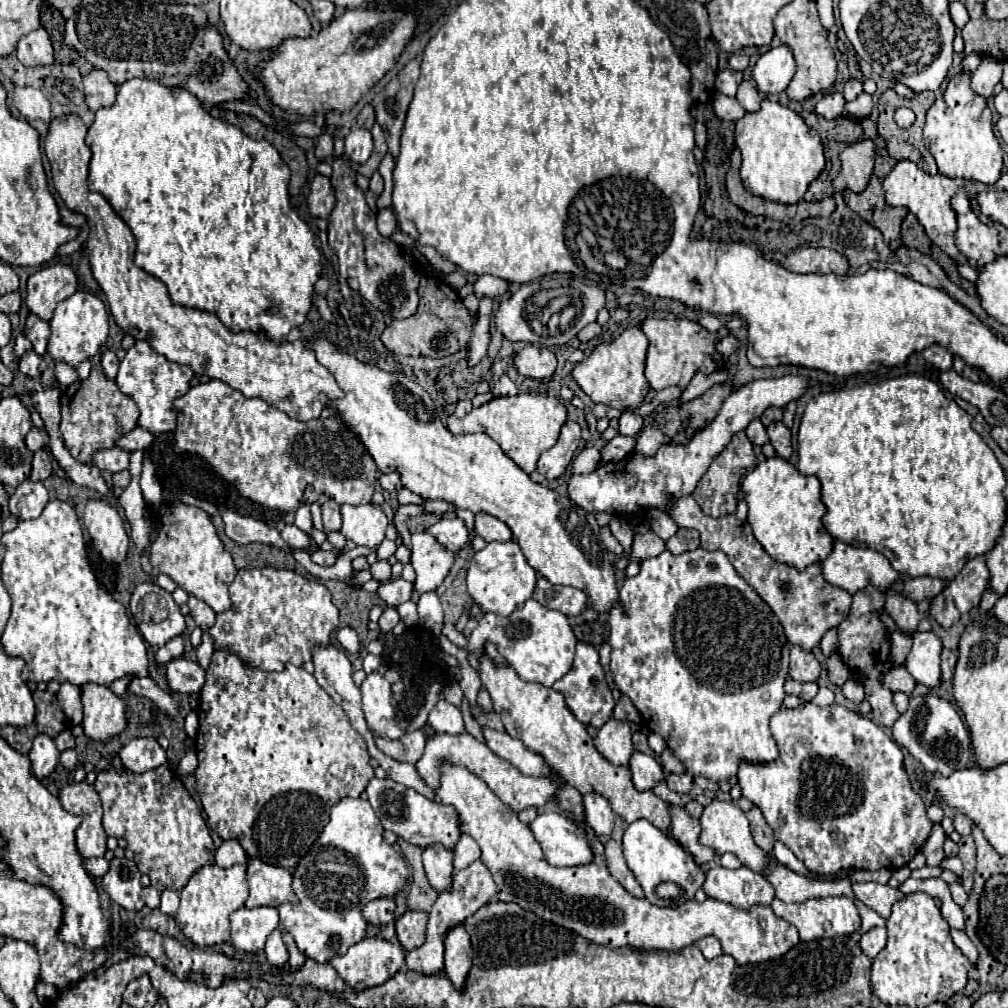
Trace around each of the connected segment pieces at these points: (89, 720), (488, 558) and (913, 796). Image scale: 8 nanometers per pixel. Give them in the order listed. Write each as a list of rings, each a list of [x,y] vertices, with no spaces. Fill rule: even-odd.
[[[86,683],[82,689],[84,705],[84,733],[94,741],[110,741],[114,735],[120,735],[126,725],[126,703],[112,693],[106,685]]]
[[[516,541],[488,543],[482,551],[476,551],[468,567],[468,593],[482,613],[496,613],[508,617],[512,611],[522,609],[524,601],[530,599],[536,585],[536,571],[528,565],[524,553]]]
[[[812,701],[802,703],[796,709],[780,709],[772,719],[770,719],[770,729],[772,735],[778,743],[780,749],[780,757],[772,763],[766,765],[752,765],[752,763],[740,763],[738,769],[738,783],[742,787],[742,795],[746,799],[750,799],[756,807],[760,807],[760,811],[764,813],[764,819],[768,821],[768,825],[774,831],[774,837],[778,841],[782,841],[810,871],[816,871],[818,875],[830,875],[836,873],[840,869],[868,869],[868,871],[876,871],[876,869],[900,869],[904,865],[908,865],[914,855],[922,849],[924,841],[930,835],[932,829],[932,821],[926,817],[926,807],[924,801],[920,799],[918,793],[914,793],[912,785],[910,785],[910,777],[904,769],[904,755],[902,749],[884,733],[884,729],[874,723],[872,719],[868,719],[866,715],[860,715],[856,711],[846,709],[844,705],[830,705],[830,707],[818,707]]]

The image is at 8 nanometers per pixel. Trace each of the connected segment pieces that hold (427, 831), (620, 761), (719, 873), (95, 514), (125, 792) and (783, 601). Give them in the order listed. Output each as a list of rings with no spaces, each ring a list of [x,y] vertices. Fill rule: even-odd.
[[[390,777],[370,779],[370,783],[366,785],[366,795],[368,795],[368,801],[372,803],[372,809],[376,811],[378,819],[382,821],[384,829],[396,833],[398,837],[402,837],[422,849],[442,843],[446,849],[454,851],[454,847],[462,835],[462,829],[460,829],[458,811],[452,805],[442,805],[440,801],[430,801],[430,799],[422,797],[420,793],[416,793],[414,789],[398,785]]]
[[[610,719],[600,731],[598,737],[594,739],[596,749],[614,765],[628,765],[630,753],[634,753],[632,745],[632,731],[628,721],[618,721]]]
[[[748,867],[706,869],[704,891],[708,897],[730,903],[738,909],[750,909],[752,905],[770,905],[774,899],[774,887],[756,871]]]
[[[88,501],[84,509],[84,527],[90,533],[94,549],[106,563],[124,563],[128,553],[128,535],[118,511],[106,501]]]
[[[168,763],[160,765],[158,769],[150,769],[146,773],[130,773],[130,769],[126,769],[126,767],[122,771],[118,771],[114,767],[110,767],[106,771],[98,771],[94,789],[98,791],[100,801],[102,801],[102,824],[106,823],[105,831],[107,832],[106,829],[108,829],[110,831],[108,835],[126,839],[126,843],[128,843],[126,857],[136,861],[140,873],[148,875],[150,885],[156,887],[158,891],[164,891],[164,889],[180,891],[188,883],[188,879],[192,877],[194,871],[198,871],[204,865],[214,865],[216,847],[212,843],[206,821],[202,819],[200,809],[198,809],[196,801],[190,797],[182,779]]]
[[[692,495],[680,497],[666,511],[678,523],[678,527],[690,527],[700,531],[702,549],[708,549],[708,551],[720,549],[728,555],[736,571],[756,589],[756,593],[770,605],[774,615],[780,619],[786,631],[786,637],[792,645],[800,645],[802,649],[812,651],[828,629],[838,627],[848,617],[850,605],[852,605],[852,595],[848,591],[830,585],[822,577],[822,569],[816,563],[806,567],[804,571],[798,571],[790,565],[782,565],[774,561],[756,541],[748,523],[738,521],[734,515],[724,515],[718,519],[708,517],[702,513],[702,509],[698,507]]]

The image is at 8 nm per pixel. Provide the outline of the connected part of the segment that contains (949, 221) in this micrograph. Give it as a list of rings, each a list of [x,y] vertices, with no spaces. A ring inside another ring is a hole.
[[[900,161],[894,165],[894,169],[888,173],[888,177],[884,179],[884,193],[886,193],[886,203],[892,205],[892,207],[906,207],[910,213],[914,213],[920,221],[920,225],[924,227],[926,235],[930,237],[932,243],[936,243],[942,251],[946,251],[952,259],[956,261],[964,261],[964,257],[960,255],[958,247],[954,245],[954,229],[956,229],[956,213],[950,209],[950,199],[952,195],[960,193],[960,191],[966,192],[972,203],[972,209],[982,220],[988,220],[984,218],[979,212],[979,205],[977,205],[975,196],[981,192],[981,183],[966,181],[964,179],[950,179],[950,177],[944,177],[944,175],[928,175],[924,171],[920,171],[916,167],[916,163],[912,161]],[[970,183],[966,188],[966,184]]]

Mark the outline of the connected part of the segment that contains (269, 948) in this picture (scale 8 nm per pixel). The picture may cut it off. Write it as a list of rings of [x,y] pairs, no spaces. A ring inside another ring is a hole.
[[[280,929],[270,933],[264,953],[266,953],[266,959],[272,967],[284,967],[288,963],[288,949],[280,937]]]

